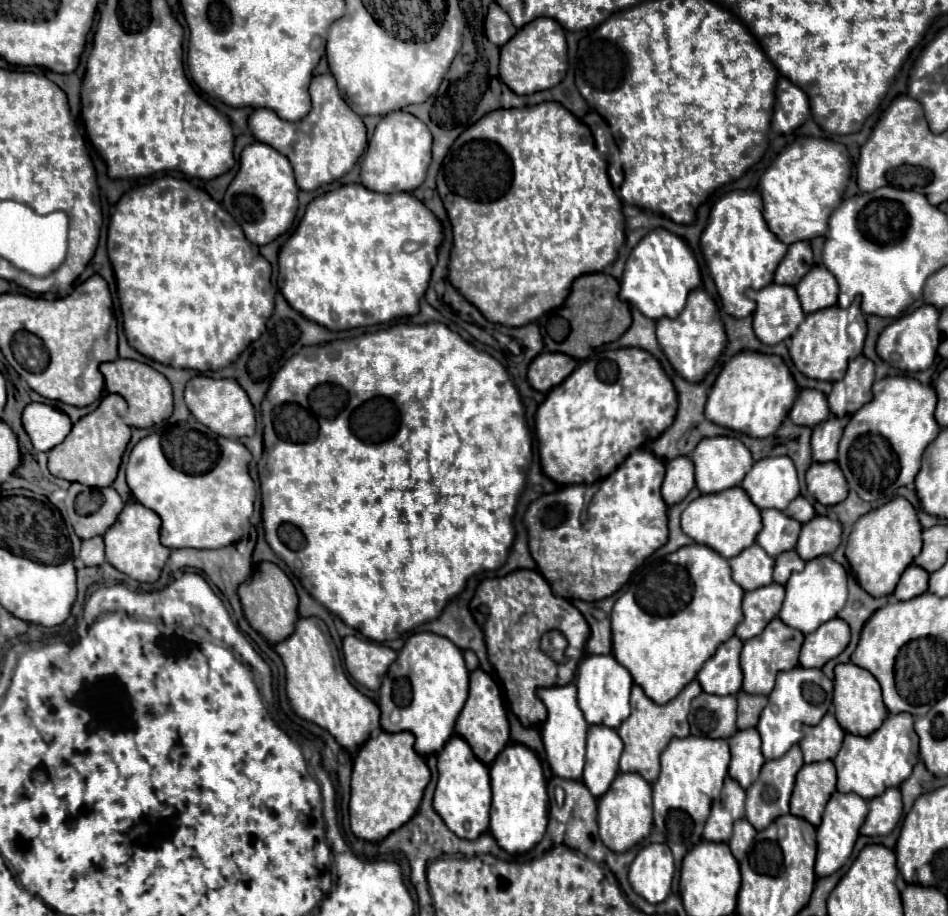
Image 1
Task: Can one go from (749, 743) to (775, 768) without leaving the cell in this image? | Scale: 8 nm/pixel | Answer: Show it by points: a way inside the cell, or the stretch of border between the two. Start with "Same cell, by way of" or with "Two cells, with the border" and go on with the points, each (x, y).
Two cells, with the border (746, 790), (758, 779), (765, 760)

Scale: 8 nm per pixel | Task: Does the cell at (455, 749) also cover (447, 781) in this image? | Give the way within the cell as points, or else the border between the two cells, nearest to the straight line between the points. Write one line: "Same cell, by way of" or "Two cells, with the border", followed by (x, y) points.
Same cell, by way of (453, 765)

